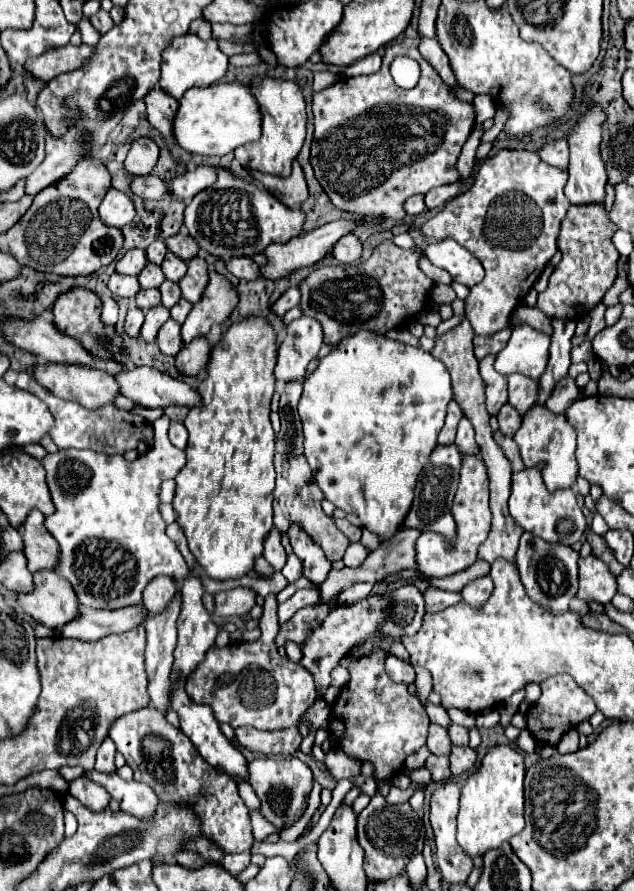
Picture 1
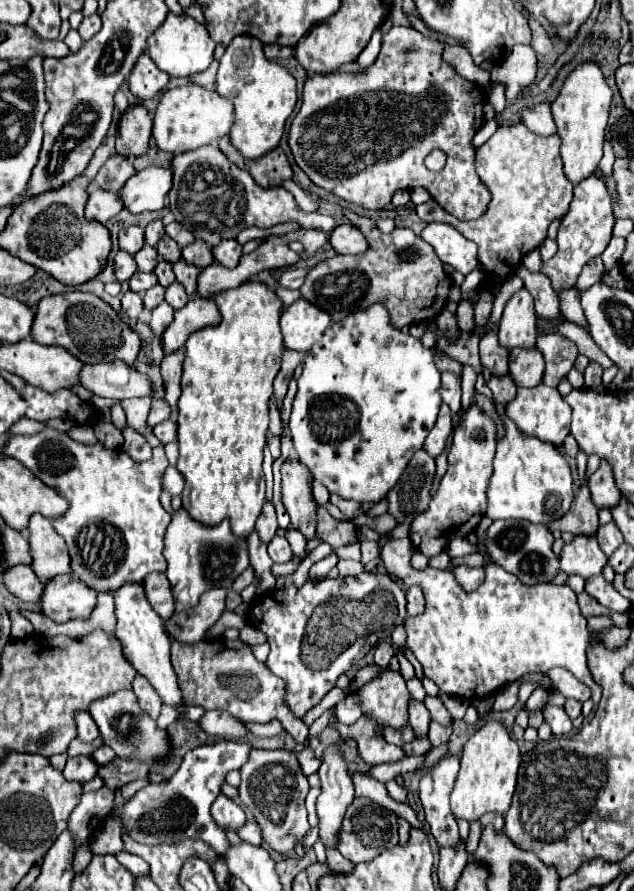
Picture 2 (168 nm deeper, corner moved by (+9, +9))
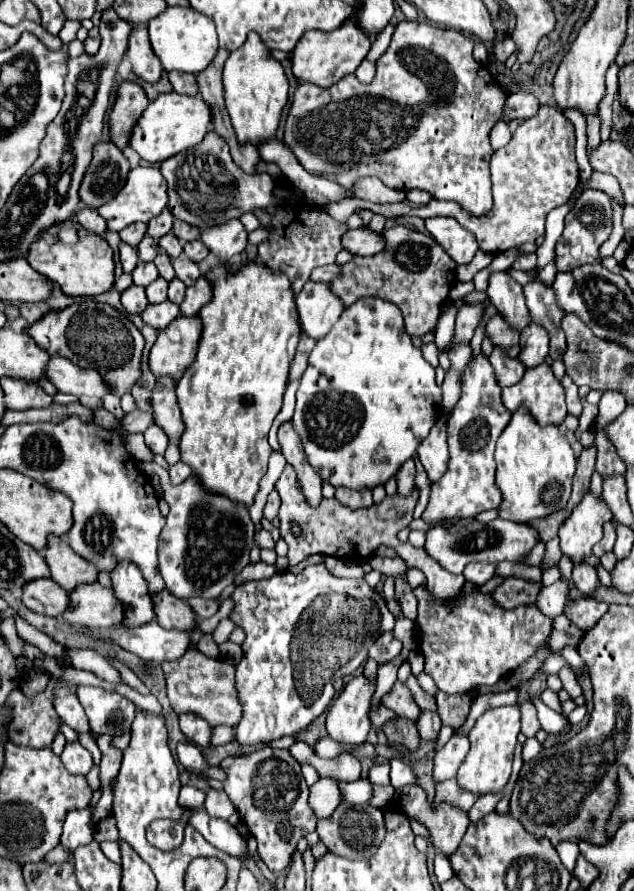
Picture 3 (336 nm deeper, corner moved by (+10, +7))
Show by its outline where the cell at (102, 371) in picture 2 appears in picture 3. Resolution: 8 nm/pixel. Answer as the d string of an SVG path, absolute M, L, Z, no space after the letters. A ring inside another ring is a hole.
M51 357L45 369L45 377L57 387L57 391L77 397L103 397L105 393L109 393L109 387L103 383L99 373L95 373L93 369L81 369L65 357Z

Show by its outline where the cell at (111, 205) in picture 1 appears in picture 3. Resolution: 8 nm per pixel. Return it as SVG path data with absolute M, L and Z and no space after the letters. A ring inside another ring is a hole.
M81 209L77 213L77 223L83 229L87 229L91 233L97 233L97 235L103 235L105 229L107 229L107 221L95 209Z

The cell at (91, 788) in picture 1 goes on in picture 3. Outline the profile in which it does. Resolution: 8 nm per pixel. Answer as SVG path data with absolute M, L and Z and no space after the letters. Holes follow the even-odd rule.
M79 741L65 745L65 749L61 753L61 761L63 761L65 769L73 775L87 775L89 769L93 767L91 753Z

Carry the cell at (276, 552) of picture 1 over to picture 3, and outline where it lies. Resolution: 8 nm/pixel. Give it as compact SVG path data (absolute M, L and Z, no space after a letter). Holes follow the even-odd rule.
M277 491L269 493L269 497L267 497L267 505L265 505L265 517L267 517L269 521L277 517L277 511L279 511L279 503L281 503L281 499L279 499L279 493L277 493Z

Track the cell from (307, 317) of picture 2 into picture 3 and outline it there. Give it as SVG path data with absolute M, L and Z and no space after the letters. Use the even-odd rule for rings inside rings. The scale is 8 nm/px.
M307 281L295 299L301 329L313 339L327 335L345 309L345 305L341 305L341 299L329 289L329 283Z

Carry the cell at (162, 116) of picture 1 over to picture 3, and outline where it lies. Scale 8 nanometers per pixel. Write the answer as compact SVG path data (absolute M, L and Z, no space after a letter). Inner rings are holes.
M133 27L127 51L129 51L133 71L139 79L145 79L149 83L157 83L161 79L163 67L157 61L157 55L153 53L153 49L149 45L147 27Z

